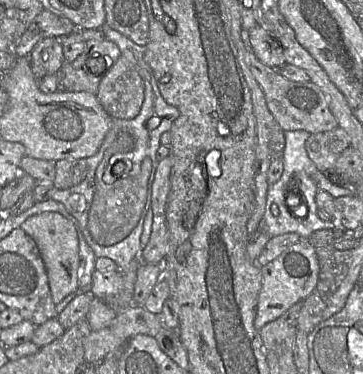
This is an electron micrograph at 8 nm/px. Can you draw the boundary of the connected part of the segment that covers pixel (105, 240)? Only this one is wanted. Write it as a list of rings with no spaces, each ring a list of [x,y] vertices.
[[[104,24],[100,30],[105,38],[114,42],[121,55],[134,66],[144,82],[144,100],[139,114],[133,119],[113,119],[99,151],[87,158],[87,174],[78,185],[68,189],[52,188],[49,198],[61,202],[66,210],[78,221],[82,235],[96,258],[106,257],[113,260],[120,271],[125,271],[140,259],[142,249],[140,237],[147,212],[151,209],[152,184],[155,178],[158,160],[156,153],[163,133],[169,132],[173,122],[179,116],[179,110],[168,104],[162,97],[156,79],[144,60],[145,46],[138,45],[120,32]]]

